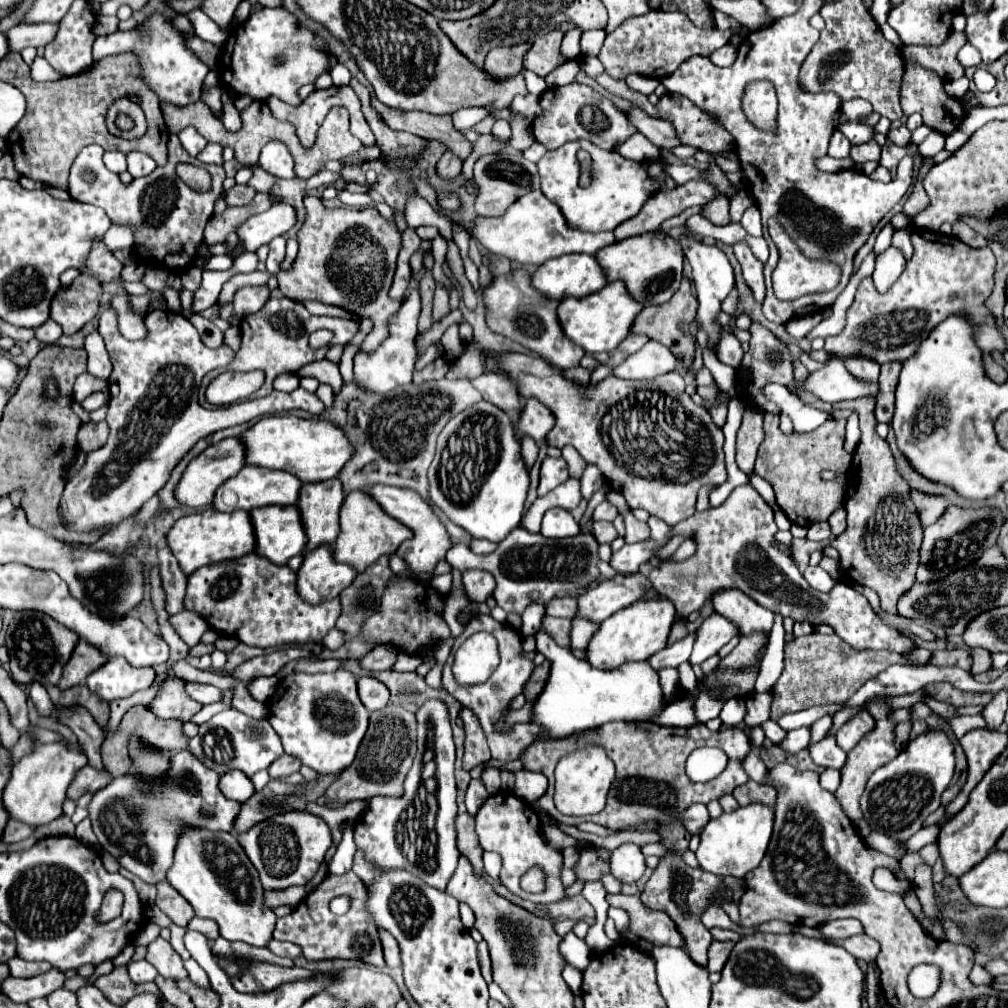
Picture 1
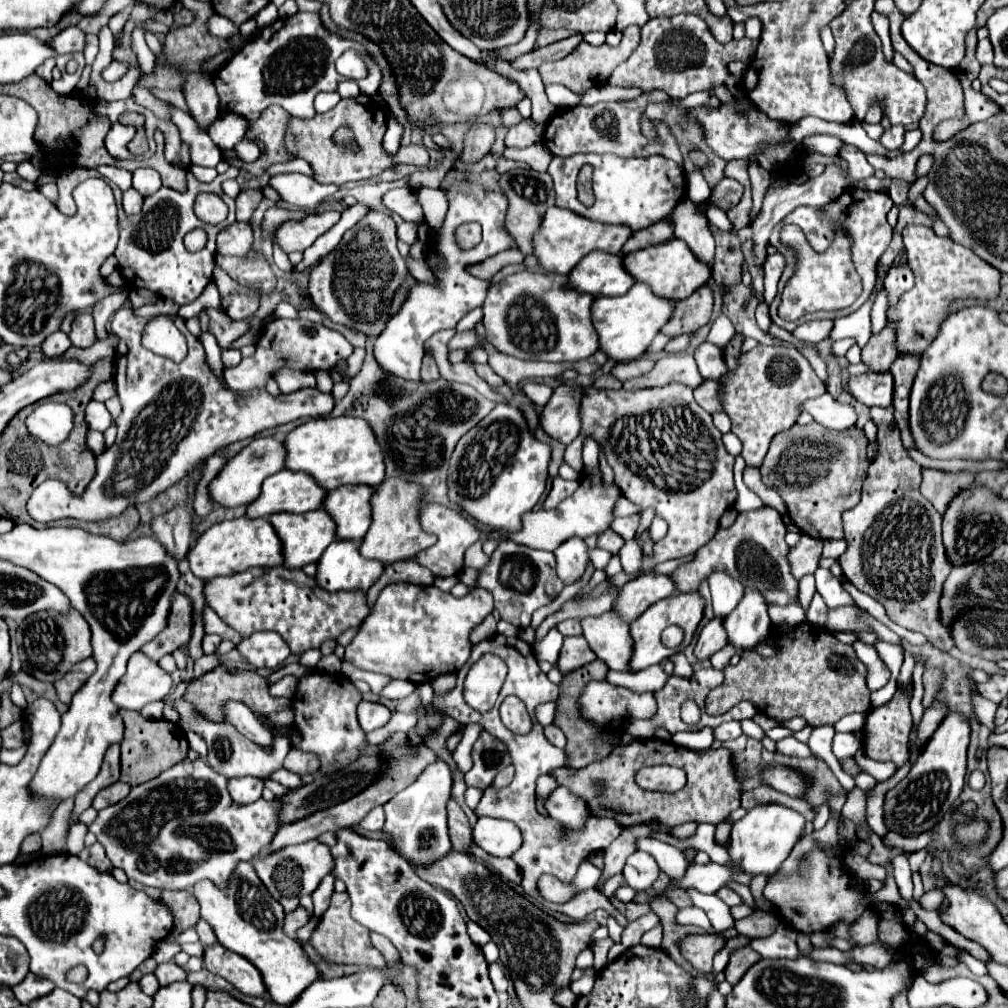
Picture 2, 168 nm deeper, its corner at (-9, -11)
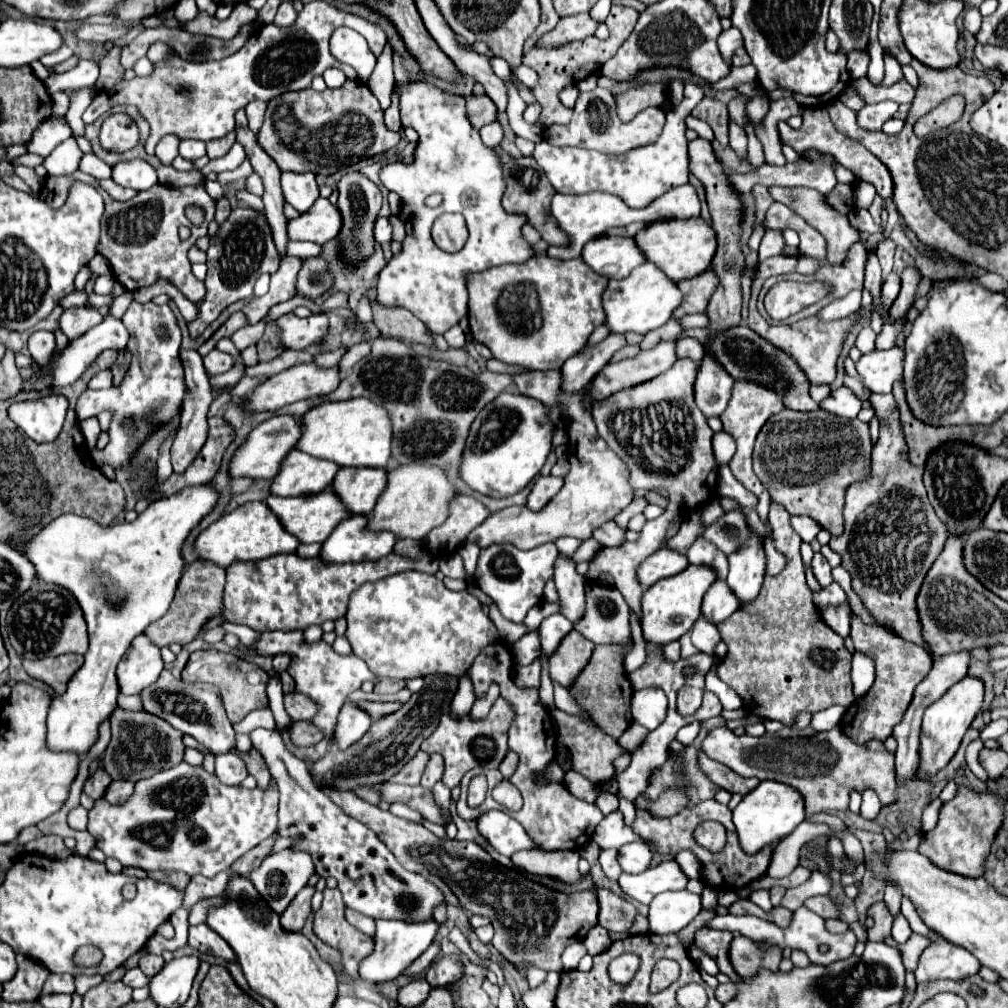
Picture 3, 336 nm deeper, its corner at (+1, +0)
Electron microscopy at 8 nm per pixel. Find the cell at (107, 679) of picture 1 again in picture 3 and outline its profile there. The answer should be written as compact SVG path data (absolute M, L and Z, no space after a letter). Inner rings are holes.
M145 634L137 636L125 658L117 666L117 680L123 694L139 694L145 686L153 684L163 670L163 658L157 646Z

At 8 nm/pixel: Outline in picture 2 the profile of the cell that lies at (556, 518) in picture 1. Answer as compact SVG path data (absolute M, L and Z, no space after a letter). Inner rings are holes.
M571 537L571 541L565 541L563 545L559 545L559 549L555 549L557 573L565 583L573 583L581 577L589 561L587 551L589 549L581 537Z

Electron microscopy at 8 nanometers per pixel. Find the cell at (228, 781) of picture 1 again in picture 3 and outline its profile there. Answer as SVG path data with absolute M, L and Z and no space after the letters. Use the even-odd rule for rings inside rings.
M229 752L229 754L215 756L215 774L223 784L237 786L245 780L247 768L245 768L245 762L237 754Z

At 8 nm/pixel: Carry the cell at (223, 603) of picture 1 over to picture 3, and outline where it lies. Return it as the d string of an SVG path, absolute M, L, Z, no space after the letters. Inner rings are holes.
M391 552L379 560L327 564L317 558L301 558L297 554L277 554L257 562L235 562L227 568L227 584L223 596L223 618L235 624L247 624L257 632L265 630L305 630L311 624L337 620L347 612L349 594L365 582L377 582L405 570L435 574L439 570L437 558L431 554L421 558L407 558Z

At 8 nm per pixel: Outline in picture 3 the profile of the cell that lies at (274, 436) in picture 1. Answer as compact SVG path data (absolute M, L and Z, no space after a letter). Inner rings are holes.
M353 398L341 402L327 402L311 408L303 414L301 420L303 436L297 442L297 450L305 450L307 454L323 460L331 460L339 466L373 466L385 468L391 458L391 440L393 430L389 422L389 414L381 404L375 404L369 398Z

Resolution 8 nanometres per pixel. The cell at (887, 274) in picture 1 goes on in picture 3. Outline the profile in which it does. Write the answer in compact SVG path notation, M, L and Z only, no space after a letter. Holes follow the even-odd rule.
M863 328L861 332L859 332L859 336L857 336L857 348L859 348L859 352L861 354L869 354L869 352L873 352L875 350L875 332L871 330L871 328Z

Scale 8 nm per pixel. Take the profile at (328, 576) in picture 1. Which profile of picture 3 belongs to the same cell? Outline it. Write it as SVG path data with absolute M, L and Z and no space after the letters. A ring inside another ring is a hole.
M355 514L343 520L323 542L321 558L325 562L361 562L377 560L393 552L397 536L391 532L373 532L367 528L369 516Z

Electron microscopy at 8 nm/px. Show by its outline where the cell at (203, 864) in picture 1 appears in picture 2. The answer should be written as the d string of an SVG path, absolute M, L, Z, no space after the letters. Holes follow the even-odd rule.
M241 861L225 889L203 879L193 885L193 895L201 905L201 917L213 927L217 941L229 951L247 957L261 971L269 997L279 1005L291 1005L319 977L317 967L307 959L299 943L283 933L283 907L269 897L251 863Z

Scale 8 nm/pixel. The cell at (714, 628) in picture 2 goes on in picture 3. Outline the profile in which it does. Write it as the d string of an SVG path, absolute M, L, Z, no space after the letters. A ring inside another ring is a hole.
M717 580L711 584L703 598L703 612L701 616L707 618L713 624L719 624L727 620L741 604L737 602L737 596L733 590L729 590L729 584L725 580Z

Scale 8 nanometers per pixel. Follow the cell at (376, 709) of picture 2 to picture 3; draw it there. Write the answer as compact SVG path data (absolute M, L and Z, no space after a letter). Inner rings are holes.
M347 702L337 718L337 730L333 732L331 742L339 750L345 750L353 742L359 742L359 738L363 738L369 726L371 726L371 718L363 710L357 710L357 706Z

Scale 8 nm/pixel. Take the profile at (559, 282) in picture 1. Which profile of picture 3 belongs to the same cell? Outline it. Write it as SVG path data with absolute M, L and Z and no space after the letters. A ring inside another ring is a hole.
M601 236L593 238L583 248L583 260L597 274L609 280L621 280L629 272L645 262L645 254L637 246L635 238Z

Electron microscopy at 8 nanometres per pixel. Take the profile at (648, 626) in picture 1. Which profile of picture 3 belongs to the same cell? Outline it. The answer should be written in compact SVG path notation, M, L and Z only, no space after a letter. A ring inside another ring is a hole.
M689 564L681 574L655 582L643 596L643 620L641 620L643 638L647 642L657 642L657 644L679 640L687 630L691 630L695 620L701 616L703 596L715 580L717 580L715 570L707 570L707 566ZM675 618L681 618L681 620L675 622Z

